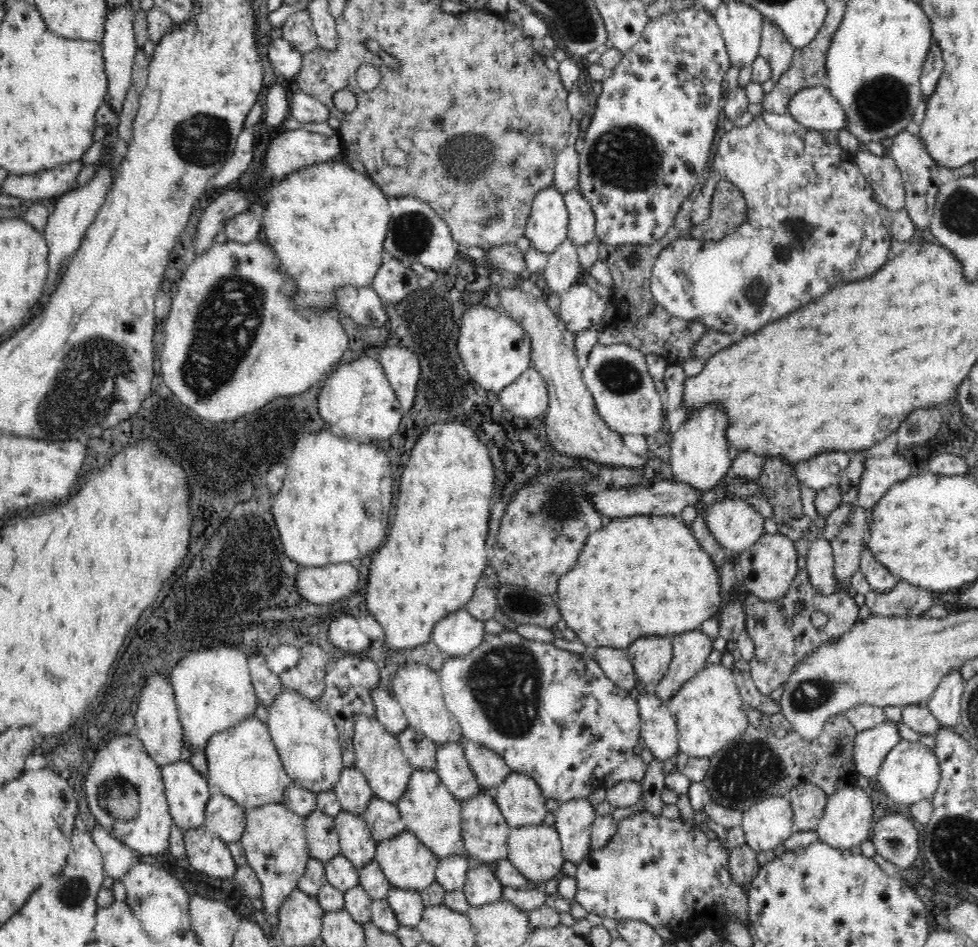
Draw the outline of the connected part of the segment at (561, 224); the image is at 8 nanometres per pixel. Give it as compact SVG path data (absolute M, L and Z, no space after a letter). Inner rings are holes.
M554 185L539 190L531 202L524 236L532 247L550 254L568 239L568 207Z

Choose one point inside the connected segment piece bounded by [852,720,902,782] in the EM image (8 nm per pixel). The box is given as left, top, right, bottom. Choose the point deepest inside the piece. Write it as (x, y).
(871, 746)

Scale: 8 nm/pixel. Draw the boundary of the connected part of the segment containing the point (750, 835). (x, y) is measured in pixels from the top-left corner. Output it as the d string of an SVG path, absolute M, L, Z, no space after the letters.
M774 795L743 812L741 828L750 849L774 851L794 832L793 809L788 796Z

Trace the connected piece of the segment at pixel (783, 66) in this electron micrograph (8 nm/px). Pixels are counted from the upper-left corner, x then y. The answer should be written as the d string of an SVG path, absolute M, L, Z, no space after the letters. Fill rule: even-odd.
M766 21L763 24L759 55L768 59L772 80L776 82L789 69L795 49L776 23L772 25Z

